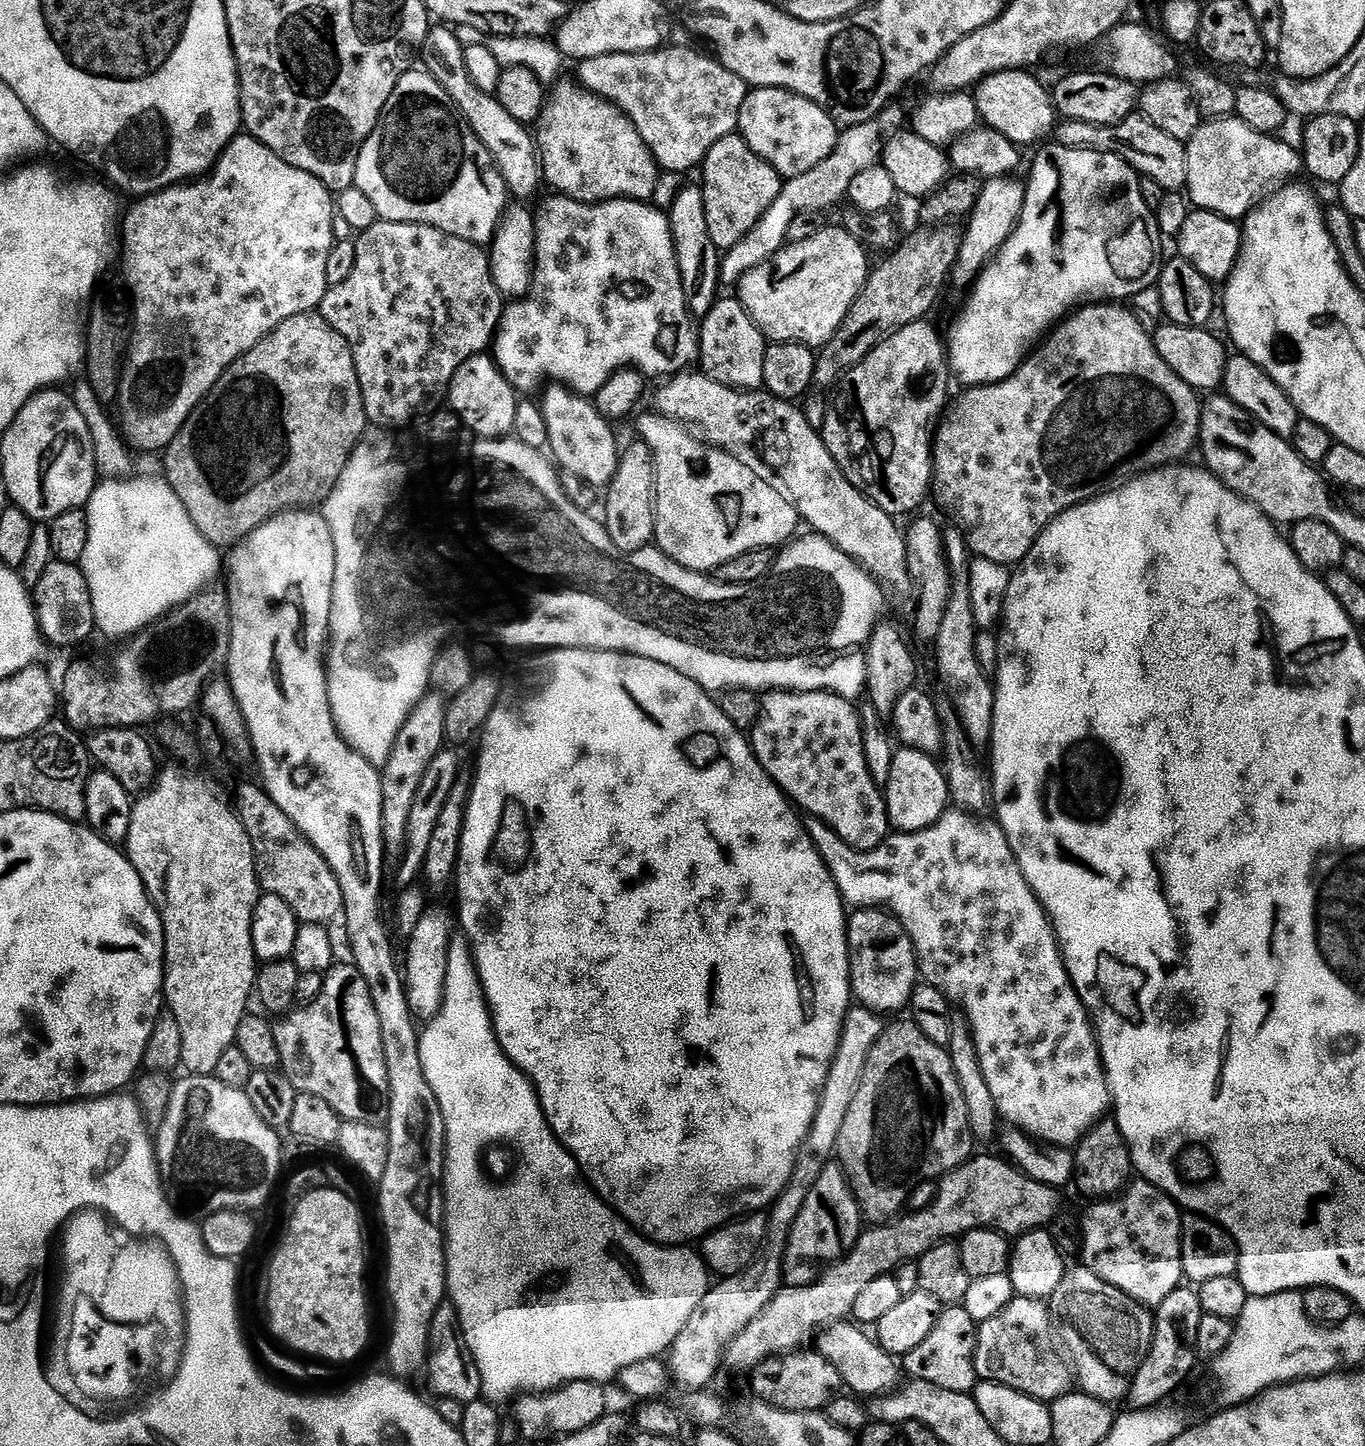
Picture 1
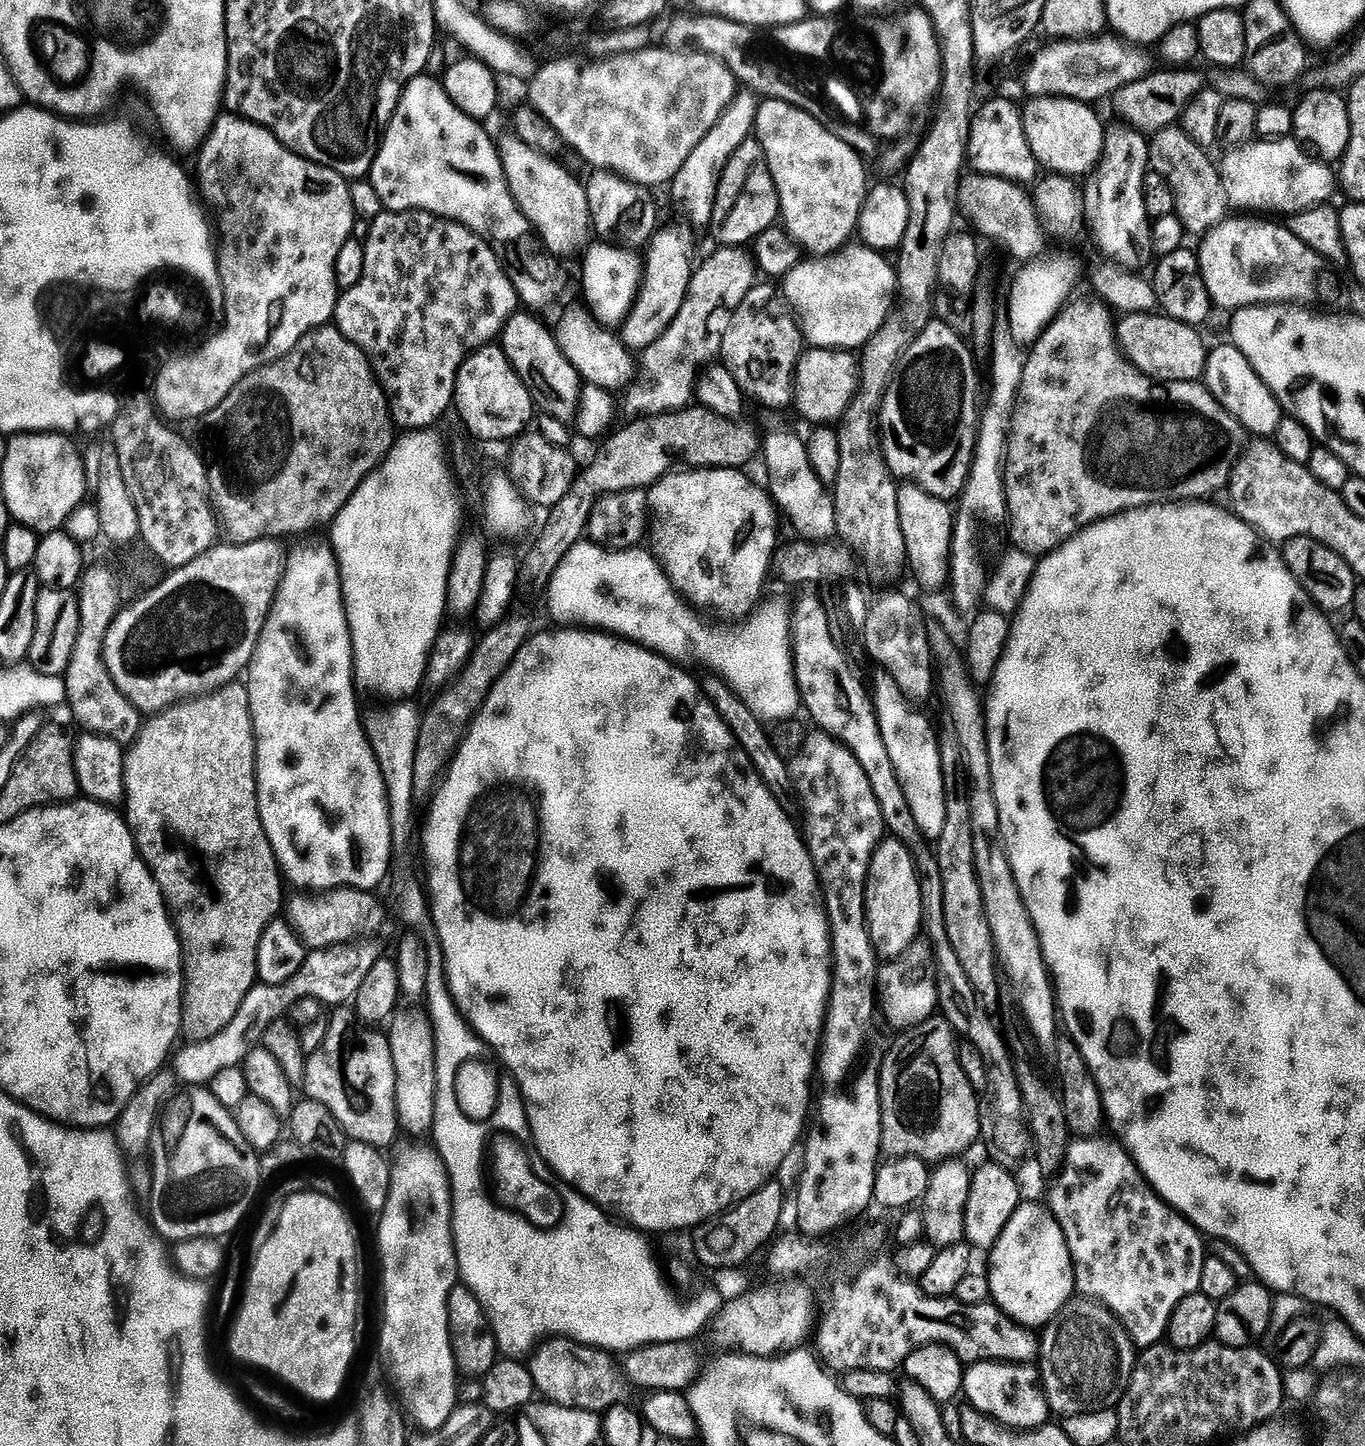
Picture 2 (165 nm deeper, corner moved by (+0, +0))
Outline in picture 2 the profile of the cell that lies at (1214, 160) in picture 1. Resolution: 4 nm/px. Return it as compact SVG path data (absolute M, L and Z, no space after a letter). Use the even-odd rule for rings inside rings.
M1256 138L1246 144L1229 147L1225 152L1228 153L1218 160L1218 173L1224 198L1233 209L1240 208L1236 210L1248 214L1295 214L1327 205L1332 191L1337 191L1337 173L1333 169L1331 172L1327 163L1305 151L1295 139Z

